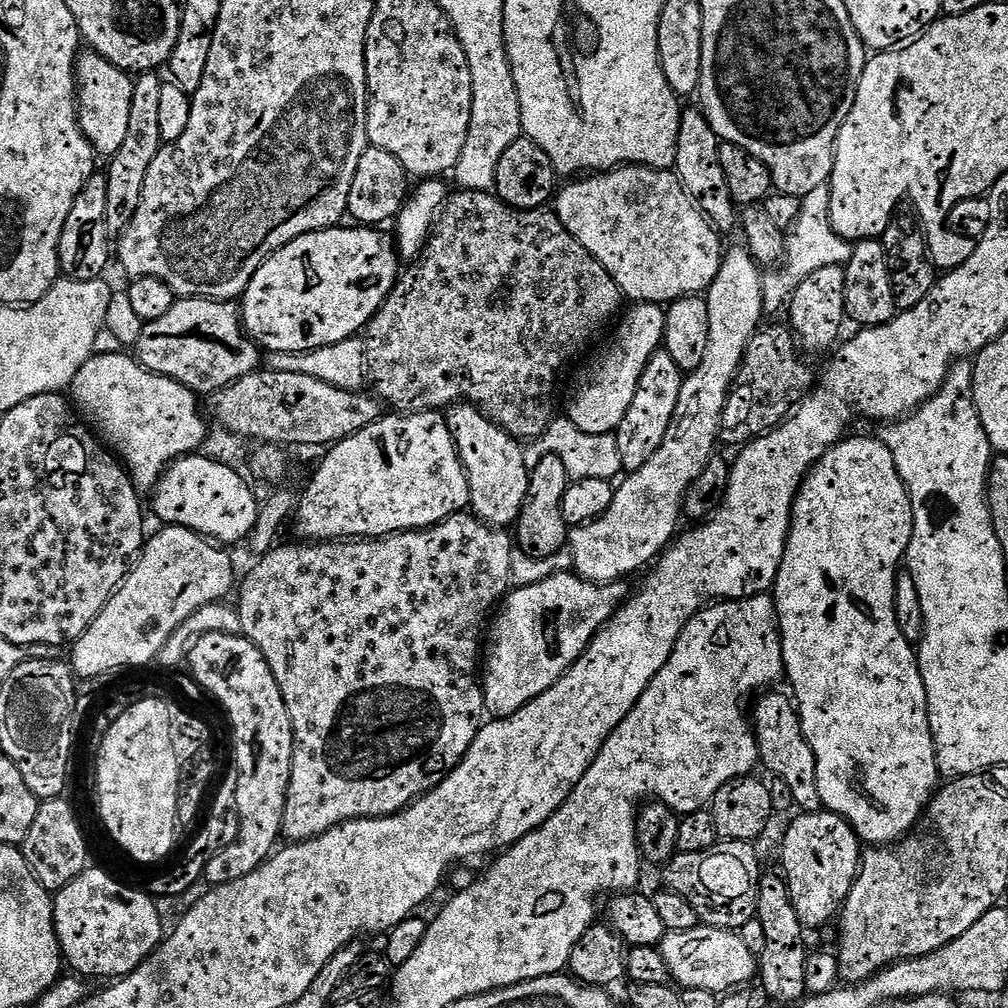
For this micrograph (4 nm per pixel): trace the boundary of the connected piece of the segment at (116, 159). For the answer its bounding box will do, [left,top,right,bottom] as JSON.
[106,71,162,234]

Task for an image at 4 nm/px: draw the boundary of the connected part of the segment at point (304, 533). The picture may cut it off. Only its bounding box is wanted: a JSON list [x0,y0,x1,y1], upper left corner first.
[294,410,469,542]

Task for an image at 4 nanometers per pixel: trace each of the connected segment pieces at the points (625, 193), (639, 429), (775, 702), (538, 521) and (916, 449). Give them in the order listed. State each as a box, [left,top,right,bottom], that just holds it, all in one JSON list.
[[554,166,722,306],[614,350,685,470],[754,690,822,813],[514,454,570,561],[882,358,994,526]]

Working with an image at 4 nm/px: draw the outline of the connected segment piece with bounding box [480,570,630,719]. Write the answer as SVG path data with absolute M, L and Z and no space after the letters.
M569 570L555 571L534 585L513 587L501 601L498 618L491 621L484 636L486 672L480 685L485 713L493 719L509 717L557 684L624 603L630 592L626 585L593 584Z

